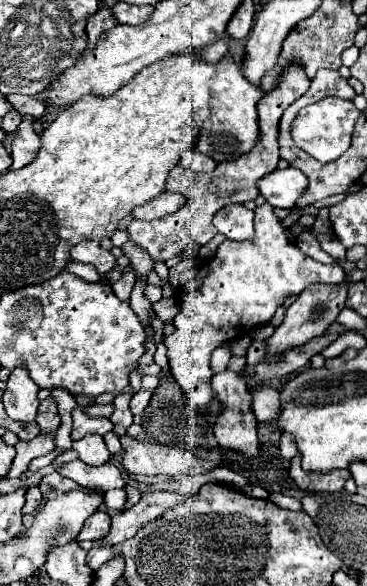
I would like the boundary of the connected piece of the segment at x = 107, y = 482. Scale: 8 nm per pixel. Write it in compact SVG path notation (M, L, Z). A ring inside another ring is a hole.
M75 460L75 462L65 464L59 470L59 474L75 480L77 484L81 484L85 488L95 488L101 492L109 492L109 490L125 486L121 470L111 462L105 462L101 466L89 466L81 460Z

